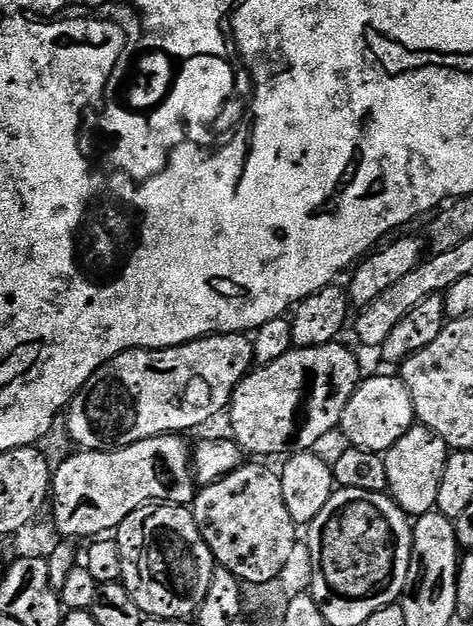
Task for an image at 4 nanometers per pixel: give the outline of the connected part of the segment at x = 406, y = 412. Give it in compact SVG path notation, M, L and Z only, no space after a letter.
M397 374L374 375L363 378L359 383L356 393L348 401L342 414L340 432L351 447L359 447L365 451L385 453L410 427L415 426L416 416L412 397L406 388L406 382Z

